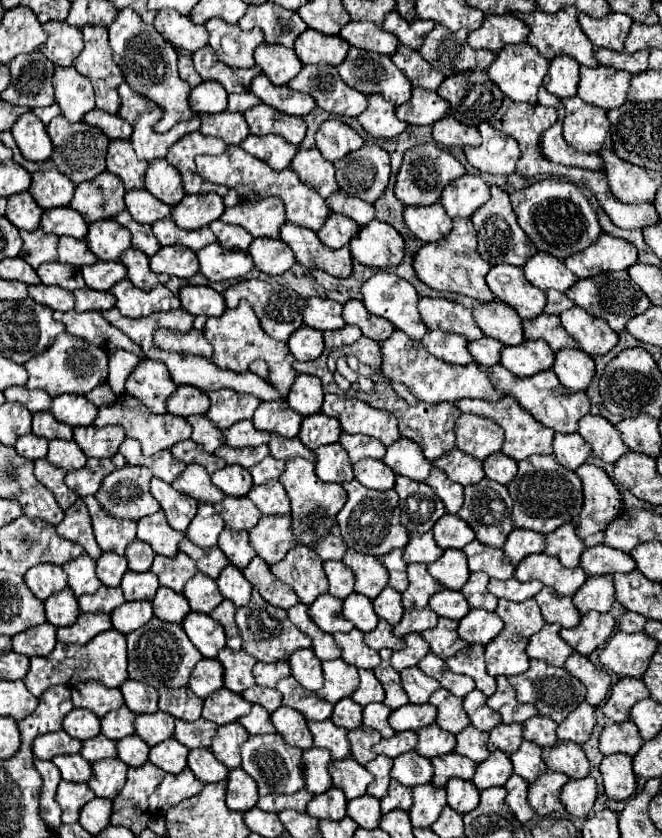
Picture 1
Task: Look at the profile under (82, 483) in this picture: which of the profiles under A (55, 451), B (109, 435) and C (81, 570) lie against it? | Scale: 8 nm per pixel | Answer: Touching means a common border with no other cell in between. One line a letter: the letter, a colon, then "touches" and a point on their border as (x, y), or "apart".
A: touches (80, 468)
B: touches (102, 457)
C: apart

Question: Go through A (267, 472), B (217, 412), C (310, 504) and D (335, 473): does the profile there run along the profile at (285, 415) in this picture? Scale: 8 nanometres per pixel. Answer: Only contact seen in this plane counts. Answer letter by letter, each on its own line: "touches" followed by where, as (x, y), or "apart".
A: apart
B: touches (256, 409)
C: apart
D: apart

